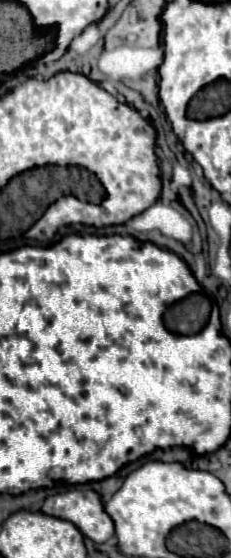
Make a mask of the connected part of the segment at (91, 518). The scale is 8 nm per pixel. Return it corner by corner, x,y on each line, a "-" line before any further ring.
67,490
45,498
43,514
73,522
93,542
113,536
113,520
105,514
101,496
93,490

